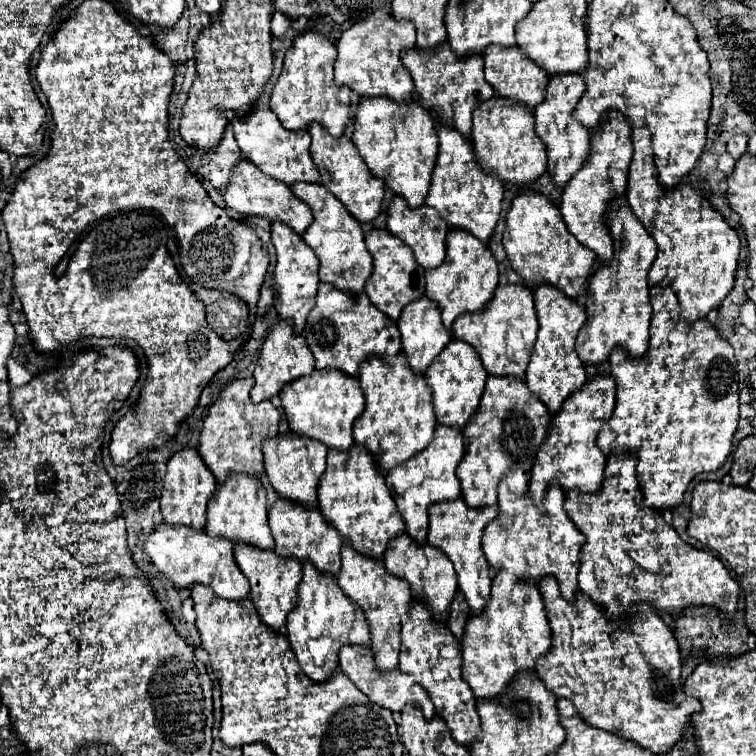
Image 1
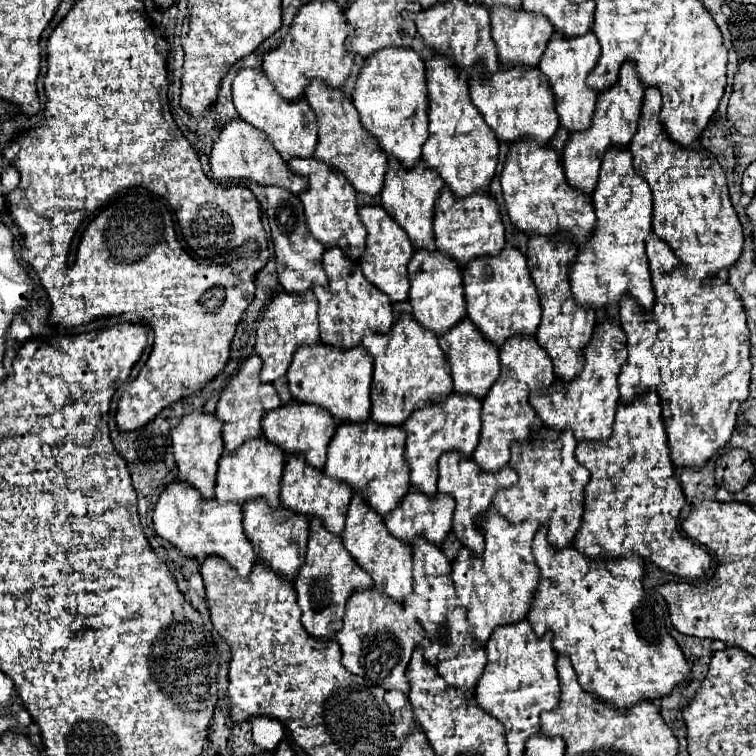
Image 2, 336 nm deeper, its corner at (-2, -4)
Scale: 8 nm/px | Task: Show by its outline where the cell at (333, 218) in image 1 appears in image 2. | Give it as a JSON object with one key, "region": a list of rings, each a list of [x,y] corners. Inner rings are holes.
{"region":[[[316,158],[308,160],[288,160],[288,168],[296,174],[308,176],[308,188],[304,194],[300,194],[304,212],[306,212],[306,224],[314,238],[318,238],[326,246],[340,246],[346,256],[352,260],[358,260],[366,246],[366,228],[362,226],[362,220],[358,216],[358,204],[356,204],[356,190],[340,172],[334,172],[330,164],[324,164]]]}

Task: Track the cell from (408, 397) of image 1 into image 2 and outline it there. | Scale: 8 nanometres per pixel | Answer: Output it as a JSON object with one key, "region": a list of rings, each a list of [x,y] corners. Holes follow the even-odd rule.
{"region":[[[412,314],[400,316],[386,334],[378,334],[368,328],[362,344],[374,358],[370,414],[374,422],[402,424],[414,410],[430,402],[442,402],[450,396],[452,374],[448,372],[448,360],[438,346],[438,338],[430,330],[424,330]]]}

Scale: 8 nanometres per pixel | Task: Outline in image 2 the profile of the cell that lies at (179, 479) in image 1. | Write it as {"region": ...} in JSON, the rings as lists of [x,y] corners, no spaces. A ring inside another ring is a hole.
{"region":[[[194,410],[186,414],[176,428],[172,428],[172,448],[174,448],[174,458],[178,462],[178,478],[182,482],[192,484],[204,498],[214,496],[214,486],[216,486],[216,468],[218,460],[224,452],[224,442],[222,442],[222,422],[204,410]]]}

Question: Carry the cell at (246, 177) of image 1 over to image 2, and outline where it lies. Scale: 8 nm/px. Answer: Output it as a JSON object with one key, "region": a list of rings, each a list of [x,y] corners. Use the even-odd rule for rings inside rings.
{"region":[[[240,118],[224,124],[210,152],[210,168],[212,168],[212,178],[218,182],[248,178],[262,186],[282,186],[294,194],[302,194],[304,188],[308,186],[308,178],[300,174],[292,174],[288,170],[286,162],[280,158],[274,144],[264,136],[264,132],[260,132],[258,128],[252,128],[248,122]]]}

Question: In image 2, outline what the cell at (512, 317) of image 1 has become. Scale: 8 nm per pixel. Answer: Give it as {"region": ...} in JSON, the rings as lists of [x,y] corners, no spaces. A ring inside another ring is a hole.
{"region":[[[506,244],[498,256],[468,262],[464,268],[464,292],[468,318],[492,344],[502,346],[516,334],[536,334],[542,316],[538,292],[532,284],[530,270],[526,268],[524,254],[512,244]]]}

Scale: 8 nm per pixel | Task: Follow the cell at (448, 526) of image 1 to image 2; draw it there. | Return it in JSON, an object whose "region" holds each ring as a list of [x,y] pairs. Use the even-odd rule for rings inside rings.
{"region":[[[446,452],[440,456],[440,478],[438,478],[438,492],[440,494],[450,494],[456,500],[456,510],[454,510],[454,520],[452,520],[452,530],[458,536],[458,540],[470,548],[474,554],[480,554],[484,550],[484,534],[476,526],[476,516],[484,514],[490,504],[494,494],[501,489],[514,486],[518,480],[517,473],[509,464],[500,469],[496,474],[486,472],[474,464],[472,458],[462,456],[460,452]]]}

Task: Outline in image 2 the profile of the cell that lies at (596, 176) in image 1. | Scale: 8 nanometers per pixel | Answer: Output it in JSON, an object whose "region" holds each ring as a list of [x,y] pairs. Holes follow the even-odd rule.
{"region":[[[624,62],[620,68],[618,82],[614,86],[610,86],[608,90],[600,92],[596,110],[592,116],[592,124],[582,132],[572,132],[564,146],[564,170],[566,170],[566,178],[568,178],[570,186],[580,188],[586,194],[592,194],[592,190],[598,182],[602,156],[608,150],[608,146],[612,146],[612,144],[626,146],[626,144],[630,144],[632,136],[636,134],[644,90],[646,88],[644,88],[644,84],[640,84],[634,64]]]}

